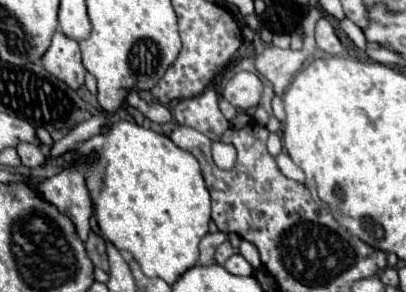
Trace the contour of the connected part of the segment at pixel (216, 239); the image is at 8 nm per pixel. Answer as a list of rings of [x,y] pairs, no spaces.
[[[218,231],[218,233],[208,233],[202,241],[200,241],[200,265],[212,265],[214,261],[214,251],[220,243],[224,243],[228,239],[226,233]]]

